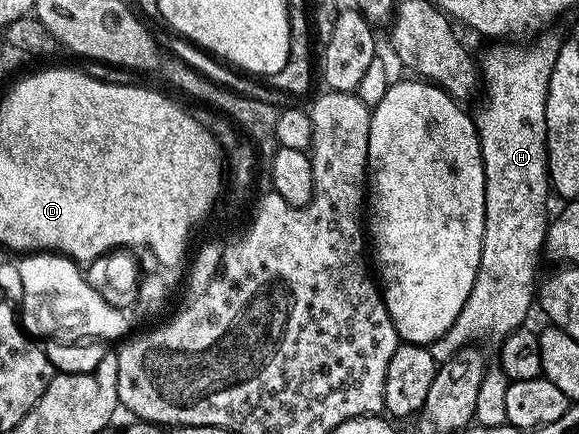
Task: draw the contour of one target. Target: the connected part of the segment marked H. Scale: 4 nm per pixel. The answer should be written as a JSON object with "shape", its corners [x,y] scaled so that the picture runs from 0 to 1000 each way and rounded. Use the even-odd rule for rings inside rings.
{"shape":[[[945,71],[931,81],[924,101],[893,111],[888,97],[860,97],[855,111],[829,129],[829,184],[836,196],[839,233],[832,251],[817,260],[819,293],[826,300],[826,325],[836,373],[836,548],[829,613],[815,677],[801,696],[801,714],[788,724],[788,742],[748,793],[741,795],[746,825],[765,834],[805,795],[829,783],[865,786],[869,774],[891,763],[910,744],[908,726],[926,700],[926,647],[929,636],[929,588],[934,592],[943,558],[943,532],[950,528],[953,486],[943,468],[953,454],[950,376],[943,369],[943,237],[946,189],[960,152],[960,134],[971,113],[972,85]]]}

